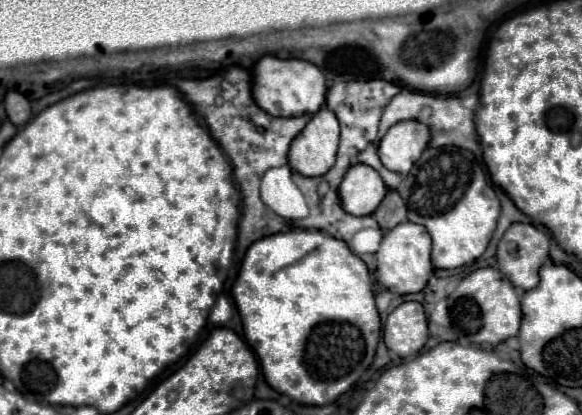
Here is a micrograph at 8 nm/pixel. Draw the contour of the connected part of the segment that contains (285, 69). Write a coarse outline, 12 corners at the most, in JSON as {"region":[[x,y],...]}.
{"region":[[264,55],[252,97],[274,117],[316,113],[322,71],[302,59]]}

